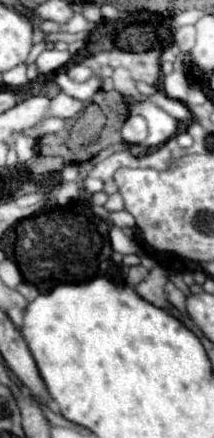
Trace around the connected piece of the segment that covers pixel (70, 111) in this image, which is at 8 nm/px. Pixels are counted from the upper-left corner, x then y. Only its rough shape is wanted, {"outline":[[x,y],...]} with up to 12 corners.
{"outline":[[66,93],[50,99],[48,115],[72,119],[86,105]]}

